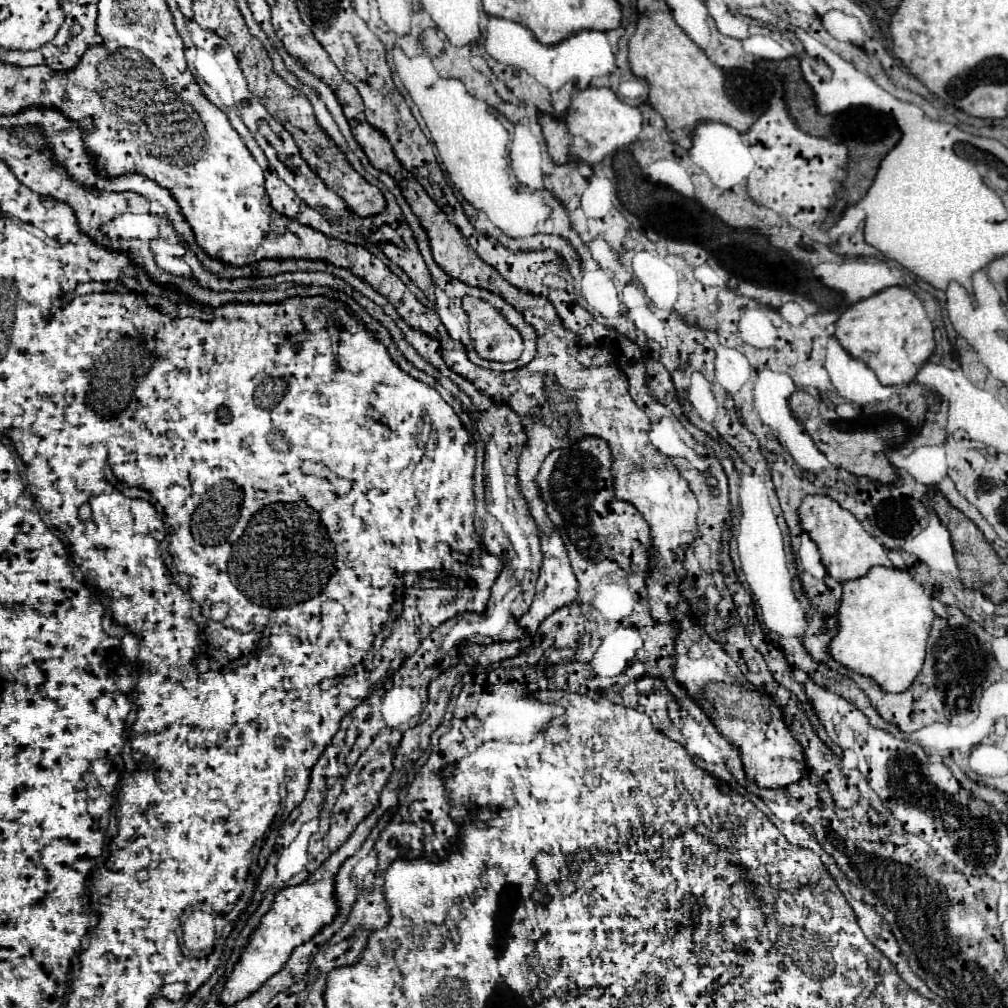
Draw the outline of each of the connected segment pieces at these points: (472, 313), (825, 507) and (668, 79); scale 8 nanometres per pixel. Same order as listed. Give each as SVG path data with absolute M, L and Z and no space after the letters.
M464 296L462 308L470 318L470 336L474 350L482 360L512 362L520 358L524 350L522 338L496 308L484 300L470 296Z
M806 496L800 504L800 524L804 532L808 532L808 536L818 544L826 572L838 582L862 578L872 566L892 568L886 550L864 530L864 526L848 510L844 510L828 496Z
M668 10L656 12L656 18L640 16L628 48L632 74L648 82L648 102L660 112L670 138L678 146L692 146L694 126L702 120L722 122L736 128L738 132L746 132L758 118L750 112L742 112L736 104L732 104L732 100L728 100L724 90L724 72L716 64L712 64L706 54L684 34L684 30L674 22Z

